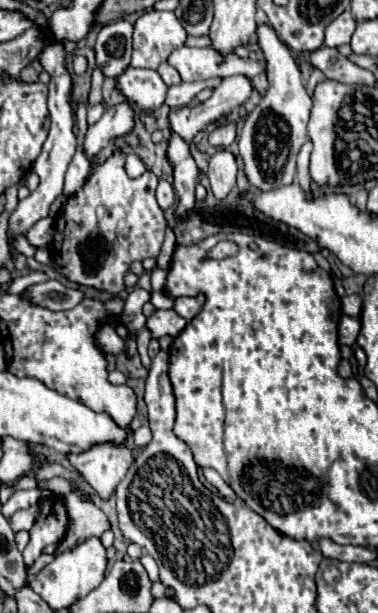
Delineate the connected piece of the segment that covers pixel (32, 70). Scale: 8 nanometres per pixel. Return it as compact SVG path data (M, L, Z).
M36 61L36 63L30 63L28 67L24 67L24 71L20 73L20 81L22 83L36 83L38 81L38 75L42 73L42 65Z

